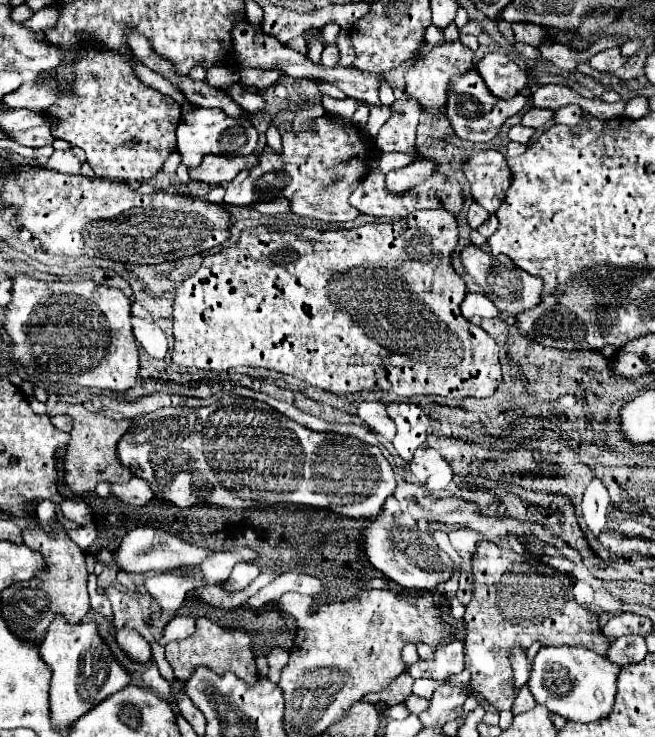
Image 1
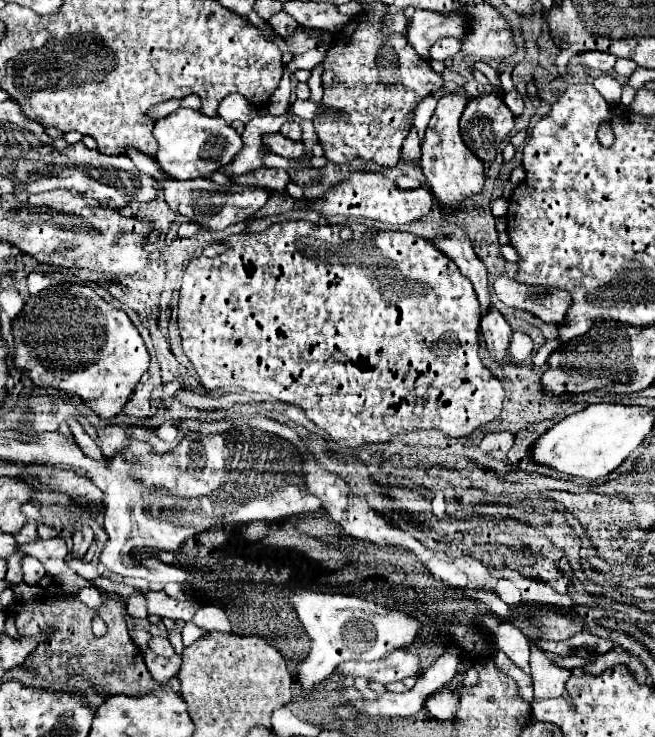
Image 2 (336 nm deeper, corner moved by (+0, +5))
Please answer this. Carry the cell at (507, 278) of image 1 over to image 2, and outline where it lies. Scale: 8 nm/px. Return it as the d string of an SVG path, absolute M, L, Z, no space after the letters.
M499 276L493 282L493 290L497 298L511 308L527 310L543 322L559 324L567 312L571 296L565 290L555 290L547 286L531 286L519 284L509 276Z

